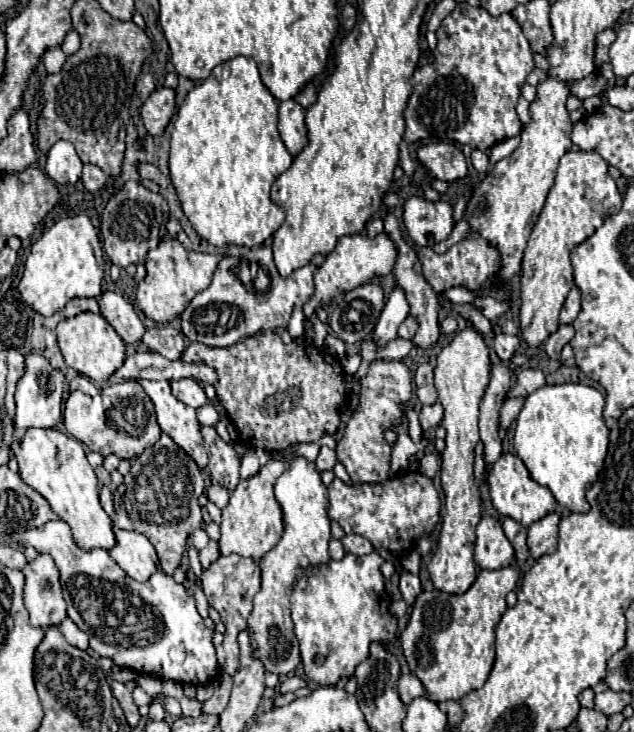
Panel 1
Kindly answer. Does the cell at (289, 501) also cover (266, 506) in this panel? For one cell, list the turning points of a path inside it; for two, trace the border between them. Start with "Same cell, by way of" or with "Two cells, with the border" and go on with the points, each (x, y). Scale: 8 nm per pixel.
Two cells, with the border (257, 561), (260, 561), (260, 558), (263, 558), (278, 544), (283, 534), (283, 514), (278, 501), (275, 499), (274, 484), (288, 469), (289, 463)

